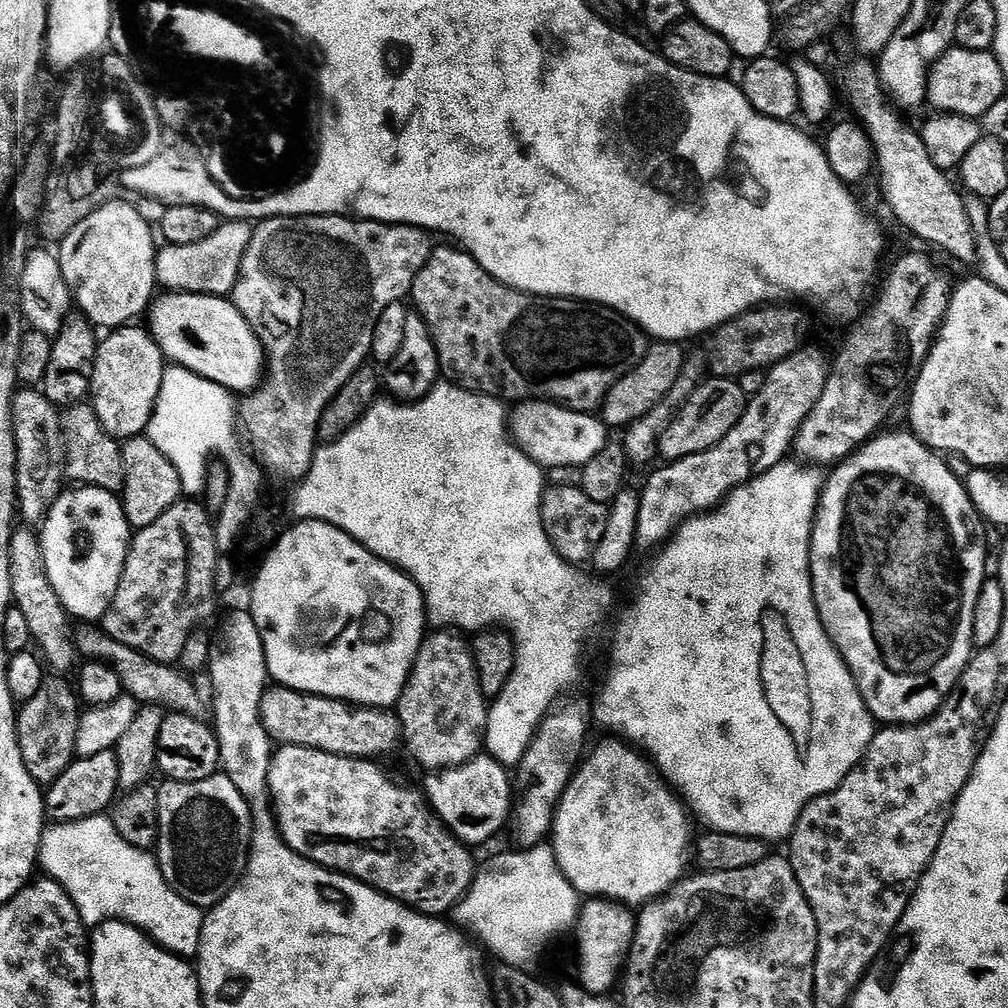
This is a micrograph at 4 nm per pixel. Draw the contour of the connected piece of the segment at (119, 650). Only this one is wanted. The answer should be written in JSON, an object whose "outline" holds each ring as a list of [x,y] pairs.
{"outline":[[[100,640],[79,641],[79,651],[81,653],[100,652],[104,648],[103,663],[110,664],[115,668],[123,691],[135,698],[137,702],[141,702],[146,706],[151,704],[169,706],[169,703],[172,712],[184,712],[187,716],[195,716],[197,718],[207,717],[207,712],[209,715],[209,705],[208,708],[204,705],[204,700],[200,697],[199,690],[184,678],[185,673],[179,667],[159,664],[159,662],[150,659],[146,654],[142,654],[117,640]]]}

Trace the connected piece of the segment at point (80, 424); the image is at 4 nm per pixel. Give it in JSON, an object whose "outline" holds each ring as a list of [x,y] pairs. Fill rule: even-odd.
{"outline":[[[81,402],[71,405],[62,412],[62,423],[65,442],[64,475],[76,486],[101,488],[117,494],[124,491],[124,467],[122,466],[122,444],[115,440],[106,430],[102,430],[102,422],[98,422],[98,414],[91,403]]]}

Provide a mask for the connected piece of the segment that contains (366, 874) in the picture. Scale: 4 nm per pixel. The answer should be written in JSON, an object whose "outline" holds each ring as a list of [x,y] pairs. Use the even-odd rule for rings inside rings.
{"outline":[[[279,745],[272,753],[268,792],[270,800],[272,796],[271,807],[280,835],[297,854],[305,856],[307,860],[361,880],[426,916],[443,917],[448,914],[444,912],[451,913],[468,893],[468,887],[476,876],[478,864],[472,861],[473,849],[457,840],[442,824],[434,823],[433,815],[419,791],[411,792],[395,784],[376,764],[379,763],[354,760],[350,756],[323,752],[318,748]]]}

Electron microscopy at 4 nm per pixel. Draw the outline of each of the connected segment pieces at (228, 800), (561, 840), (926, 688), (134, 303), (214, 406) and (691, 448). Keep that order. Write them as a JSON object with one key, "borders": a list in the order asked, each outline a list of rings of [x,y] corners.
{"borders":[[[[227,774],[208,776],[205,780],[182,782],[168,780],[159,785],[160,839],[158,859],[166,882],[182,898],[201,910],[211,910],[237,884],[248,866],[248,850],[252,846],[252,817],[249,801],[234,786]]],[[[608,738],[604,740],[592,753],[589,751],[583,757],[582,763],[575,769],[572,779],[569,781],[564,793],[560,796],[560,802],[556,806],[556,817],[552,823],[550,833],[550,847],[556,853],[556,860],[560,863],[561,870],[566,878],[576,888],[577,892],[588,898],[603,898],[613,902],[619,902],[624,906],[643,906],[664,895],[668,889],[679,884],[685,875],[684,867],[690,864],[690,853],[694,848],[694,831],[692,832],[693,817],[690,815],[685,803],[673,789],[669,788],[668,781],[660,775],[647,756],[641,754],[633,745],[620,738]]],[[[904,430],[904,432],[888,432],[877,434],[868,441],[867,444],[860,445],[851,456],[839,461],[831,469],[832,474],[828,474],[824,481],[823,489],[820,493],[820,500],[816,506],[816,522],[812,526],[812,545],[810,546],[810,574],[812,575],[812,597],[816,603],[816,609],[820,615],[822,626],[826,630],[826,634],[830,638],[830,642],[838,650],[838,654],[846,662],[846,666],[850,670],[850,674],[854,678],[854,682],[858,686],[858,690],[864,699],[864,705],[867,706],[869,714],[873,721],[879,722],[884,726],[915,726],[924,723],[926,720],[931,720],[933,716],[939,712],[940,707],[944,705],[948,697],[956,690],[956,685],[960,683],[960,675],[964,673],[964,667],[967,666],[968,661],[974,655],[974,645],[972,642],[972,622],[973,622],[973,606],[977,602],[977,596],[980,593],[986,573],[984,567],[988,564],[988,556],[984,553],[984,540],[976,533],[976,520],[978,521],[978,513],[975,505],[972,504],[971,498],[965,488],[965,481],[959,476],[956,477],[950,469],[944,465],[945,457],[937,454],[923,444],[917,436],[912,435],[911,431]]],[[[121,198],[107,200],[101,208],[91,212],[64,240],[58,244],[58,259],[64,280],[69,289],[74,293],[74,300],[80,303],[79,311],[87,318],[88,322],[97,329],[115,330],[123,328],[135,316],[145,313],[152,293],[157,289],[156,283],[156,253],[158,240],[154,235],[154,228],[144,221],[144,216],[132,204],[127,204]]],[[[165,367],[162,390],[146,435],[166,458],[170,458],[174,470],[178,470],[181,489],[189,497],[201,495],[199,492],[208,476],[208,455],[221,452],[228,456],[235,450],[236,432],[238,436],[238,404],[233,393],[185,368]]],[[[712,378],[707,382],[702,382],[694,389],[688,401],[679,405],[680,413],[677,416],[675,413],[669,419],[659,435],[659,459],[662,458],[661,461],[664,462],[681,460],[690,454],[702,454],[706,450],[718,446],[718,442],[722,442],[722,438],[726,438],[726,434],[730,434],[730,430],[734,430],[734,426],[744,413],[746,392],[744,396],[743,390],[736,384],[739,383],[732,378]]]]}

